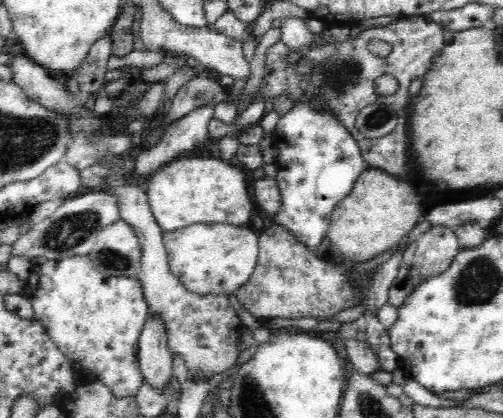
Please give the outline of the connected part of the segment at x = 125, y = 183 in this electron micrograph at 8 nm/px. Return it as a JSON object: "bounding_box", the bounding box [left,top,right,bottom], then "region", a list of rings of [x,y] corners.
{"bounding_box":[94,151,243,385],"region":[[[109,151],[95,155],[94,162],[115,169],[106,177],[103,192],[115,199],[120,219],[127,222],[137,235],[141,249],[141,266],[136,279],[141,283],[149,316],[160,320],[163,329],[166,330],[170,352],[181,354],[189,376],[199,385],[203,381],[209,381],[216,374],[225,372],[237,362],[240,352],[237,349],[237,342],[243,331],[241,320],[231,306],[229,297],[226,294],[199,296],[187,290],[170,270],[162,239],[163,231],[157,224],[149,202],[146,201],[146,192],[139,186],[132,169],[128,168],[128,165],[119,167],[121,160]]]}

